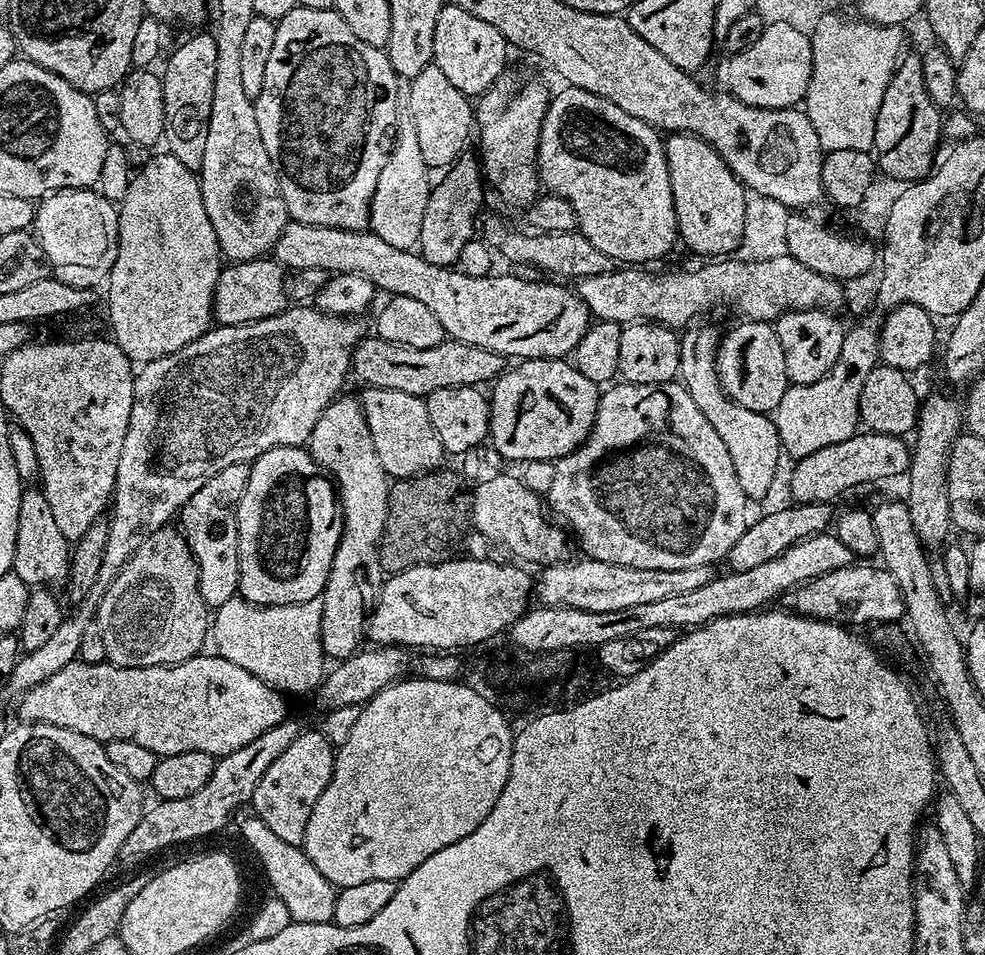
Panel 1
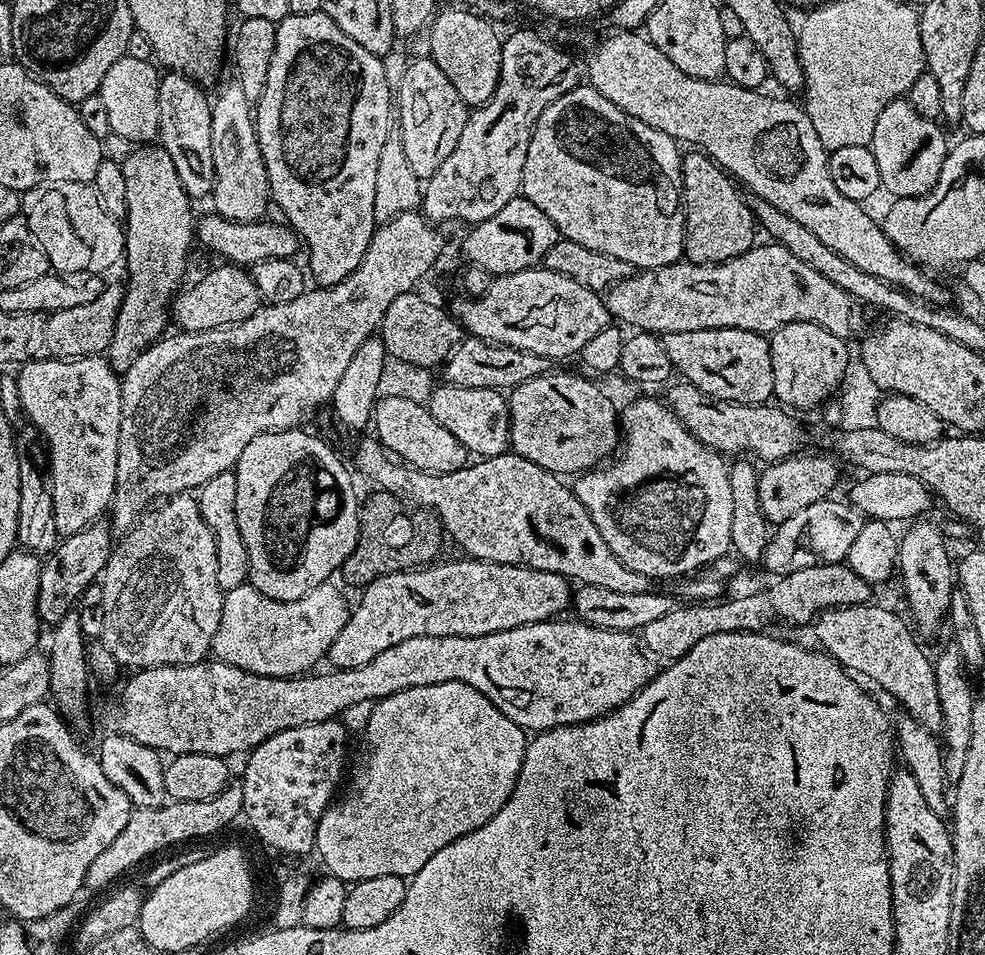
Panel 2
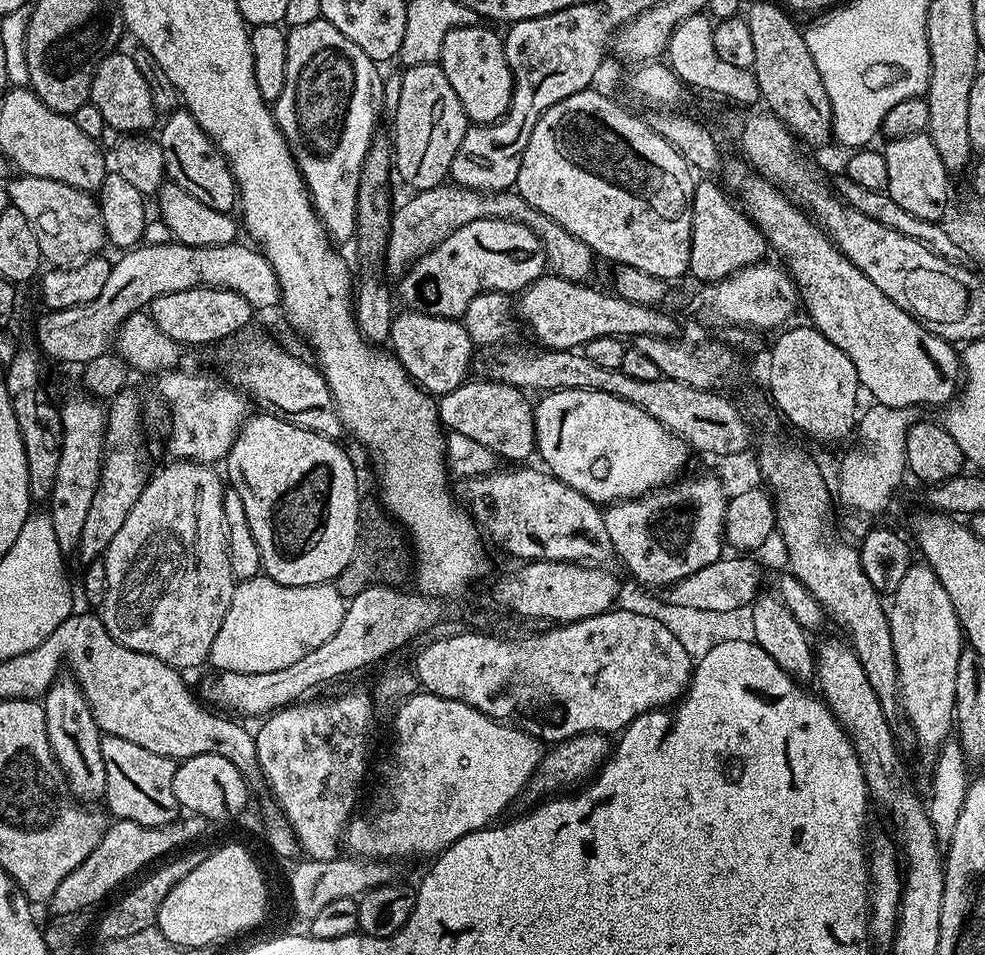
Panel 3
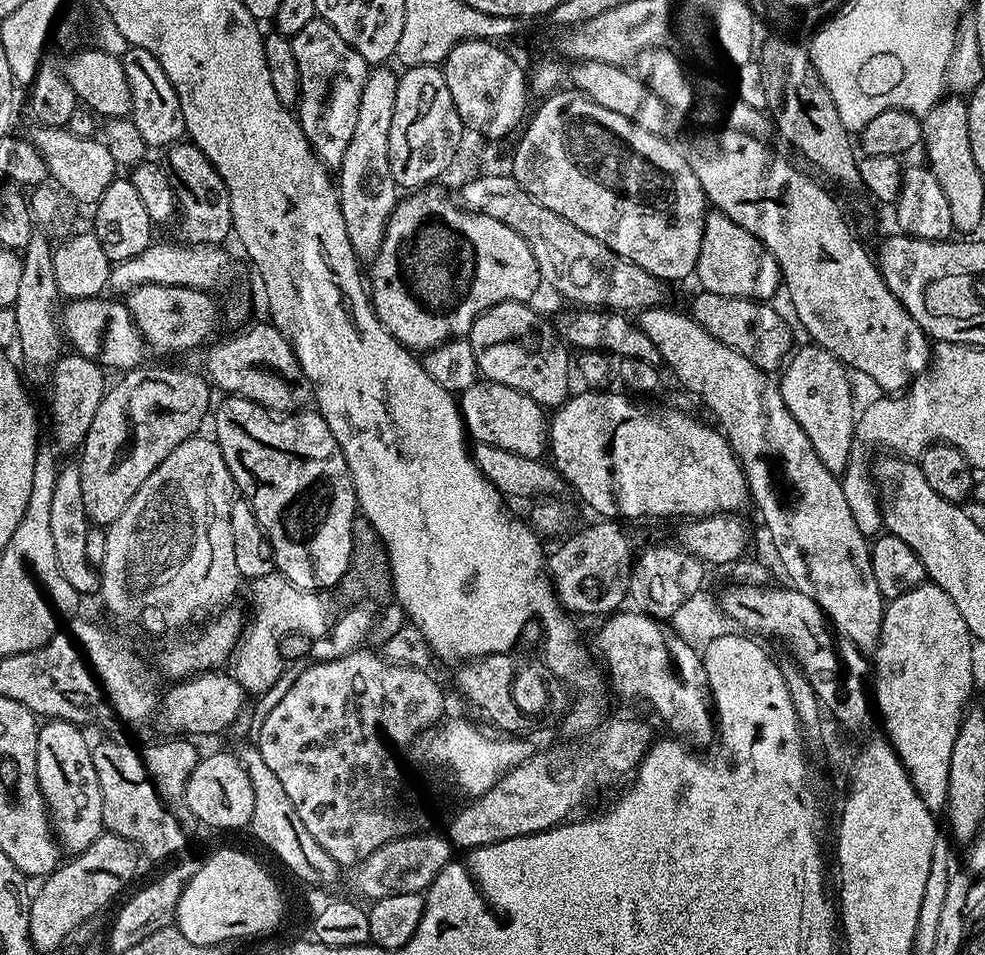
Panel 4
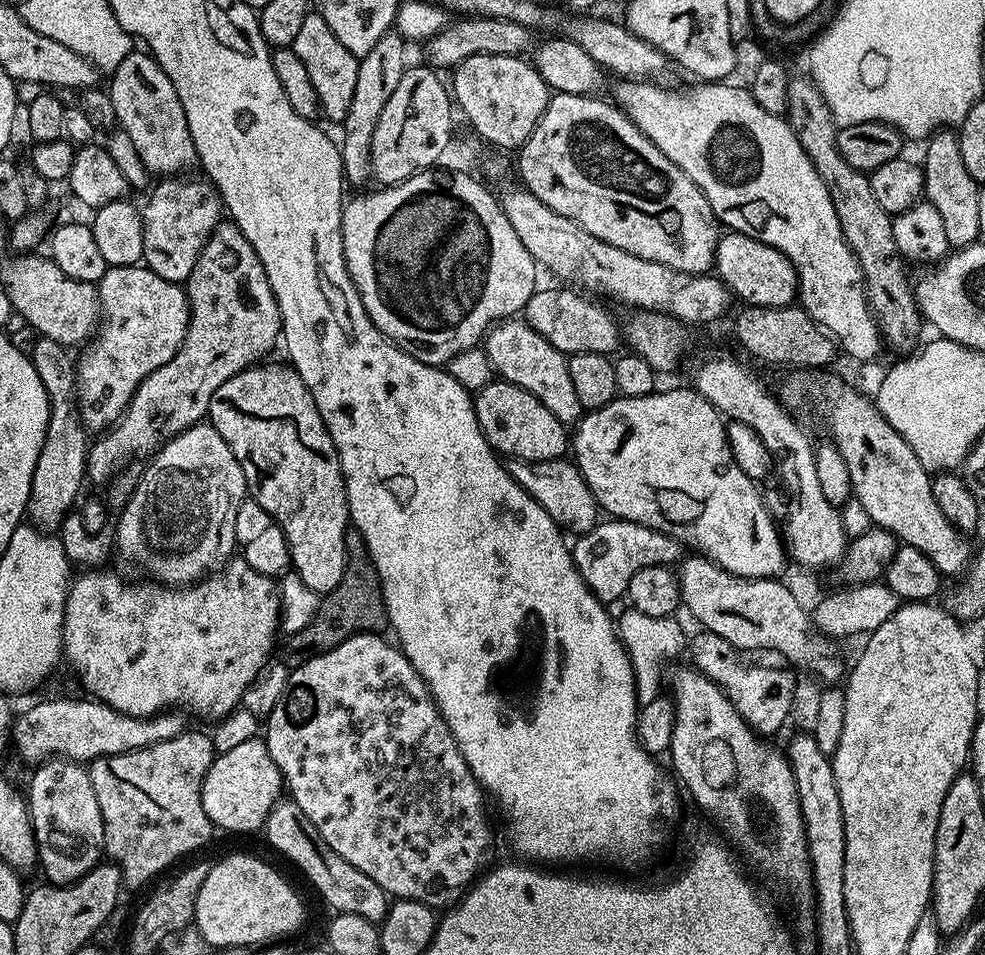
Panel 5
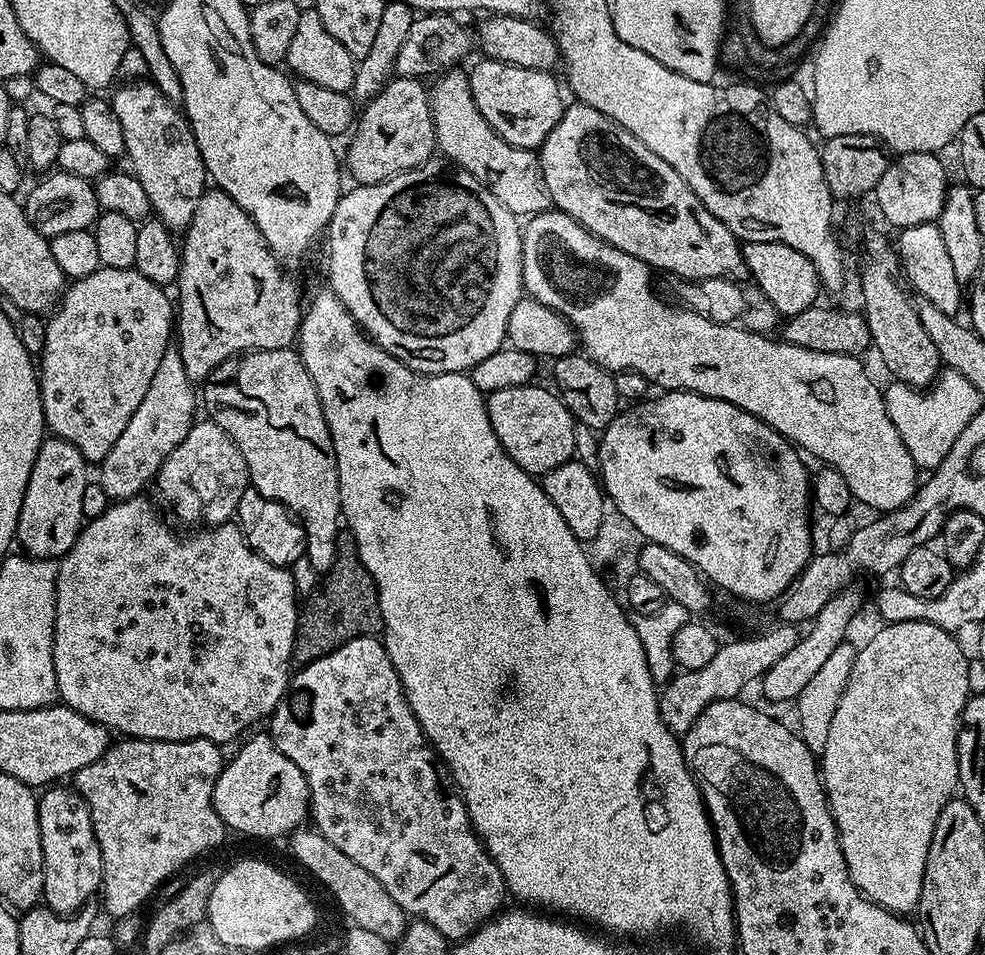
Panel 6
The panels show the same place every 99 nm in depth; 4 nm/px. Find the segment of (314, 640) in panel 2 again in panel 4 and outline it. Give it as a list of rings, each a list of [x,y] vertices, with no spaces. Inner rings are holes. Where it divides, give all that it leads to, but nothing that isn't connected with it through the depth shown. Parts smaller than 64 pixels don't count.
[[[271,572],[270,574],[266,574],[262,578],[258,578],[257,580],[251,581],[250,588],[252,588],[252,616],[250,612],[250,619],[247,621],[243,637],[234,653],[234,665],[236,664],[236,669],[234,669],[234,675],[236,680],[241,686],[244,688],[245,693],[252,694],[252,692],[268,692],[272,687],[275,686],[276,683],[280,680],[280,675],[283,674],[284,668],[286,668],[286,662],[282,658],[282,654],[280,653],[280,643],[282,642],[282,638],[286,638],[286,634],[294,634],[295,632],[299,634],[299,636],[310,636],[313,638],[319,638],[322,636],[328,635],[333,623],[334,623],[334,611],[332,612],[332,608],[328,605],[328,600],[323,591],[311,592],[310,590],[306,590],[305,588],[299,588],[298,586],[294,586],[294,582],[290,582],[284,575],[280,572]]]

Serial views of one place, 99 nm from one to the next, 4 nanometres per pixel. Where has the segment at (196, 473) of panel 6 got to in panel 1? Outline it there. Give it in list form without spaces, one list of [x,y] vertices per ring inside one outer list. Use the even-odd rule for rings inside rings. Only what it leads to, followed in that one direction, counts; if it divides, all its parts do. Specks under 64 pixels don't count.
[[[175,527],[159,528],[138,550],[134,558],[122,566],[122,574],[114,578],[106,598],[102,598],[96,612],[95,624],[102,628],[106,642],[107,659],[118,666],[141,668],[142,666],[162,666],[177,664],[197,655],[210,636],[210,609],[200,593],[200,567],[188,545],[183,531]]]

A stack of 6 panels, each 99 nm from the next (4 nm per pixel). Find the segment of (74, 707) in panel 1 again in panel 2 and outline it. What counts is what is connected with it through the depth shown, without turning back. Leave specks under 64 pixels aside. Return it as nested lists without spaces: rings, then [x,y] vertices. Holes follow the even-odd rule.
[[[564,619],[543,620],[485,636],[406,638],[406,642],[398,642],[398,646],[390,646],[390,650],[382,650],[378,658],[370,658],[370,662],[362,666],[317,671],[291,678],[259,676],[215,658],[182,666],[142,668],[129,675],[132,677],[125,682],[120,697],[105,710],[104,724],[113,733],[134,738],[134,742],[142,742],[161,754],[181,756],[201,752],[232,758],[235,752],[251,752],[266,742],[266,738],[282,730],[335,720],[342,716],[342,712],[348,712],[367,700],[385,700],[407,688],[434,686],[438,682],[466,682],[466,686],[474,686],[474,690],[478,690],[478,694],[486,694],[486,698],[490,698],[490,702],[494,702],[494,706],[498,706],[510,722],[532,734],[560,726],[585,724],[612,712],[641,692],[654,675],[654,660],[633,633],[602,630],[593,624],[585,624],[583,620]]]

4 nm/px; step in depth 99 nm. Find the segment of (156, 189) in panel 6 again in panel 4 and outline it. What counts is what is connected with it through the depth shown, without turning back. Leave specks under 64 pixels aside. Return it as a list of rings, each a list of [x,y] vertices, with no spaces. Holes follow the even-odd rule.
[[[130,46],[121,56],[121,60],[132,96],[129,115],[142,133],[143,140],[150,148],[168,148],[179,143],[186,134],[185,118],[182,116],[177,91],[166,76],[165,70],[159,65],[158,60],[142,47]]]

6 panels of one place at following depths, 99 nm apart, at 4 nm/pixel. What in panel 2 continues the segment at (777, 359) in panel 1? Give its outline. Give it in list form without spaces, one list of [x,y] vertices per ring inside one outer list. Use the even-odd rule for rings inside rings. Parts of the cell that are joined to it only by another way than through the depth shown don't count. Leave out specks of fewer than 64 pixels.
[[[707,328],[706,330],[678,330],[677,332],[665,332],[660,336],[662,346],[666,348],[666,355],[670,358],[673,369],[680,372],[687,383],[693,384],[698,390],[710,394],[719,400],[728,400],[732,404],[767,404],[773,399],[772,391],[774,390],[774,362],[770,358],[770,346],[768,345],[769,337],[759,332],[750,330],[738,330],[737,328]]]

